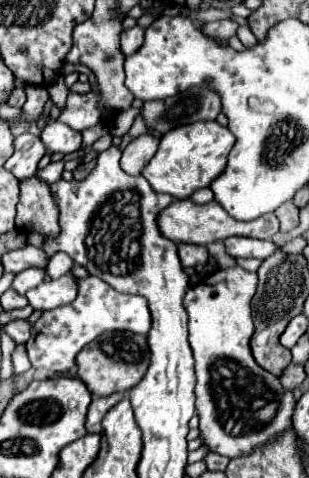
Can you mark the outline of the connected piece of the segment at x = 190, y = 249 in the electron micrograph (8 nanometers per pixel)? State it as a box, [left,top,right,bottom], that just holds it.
[178,243,208,267]

